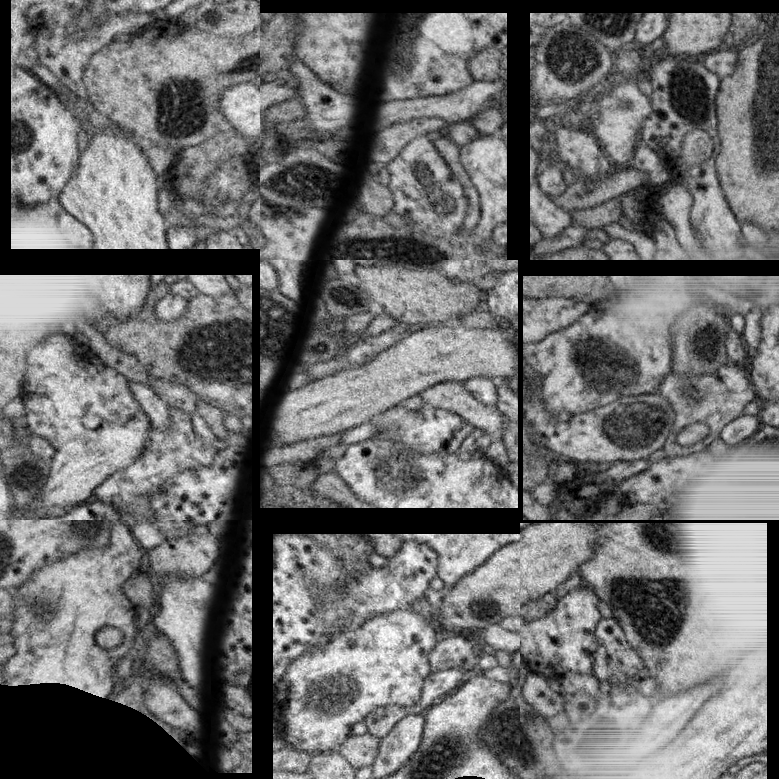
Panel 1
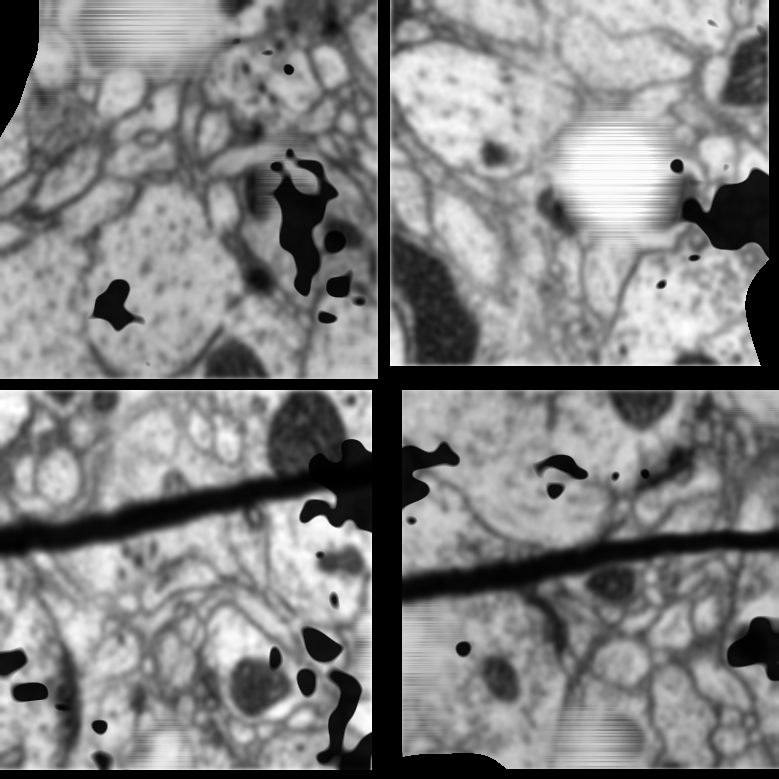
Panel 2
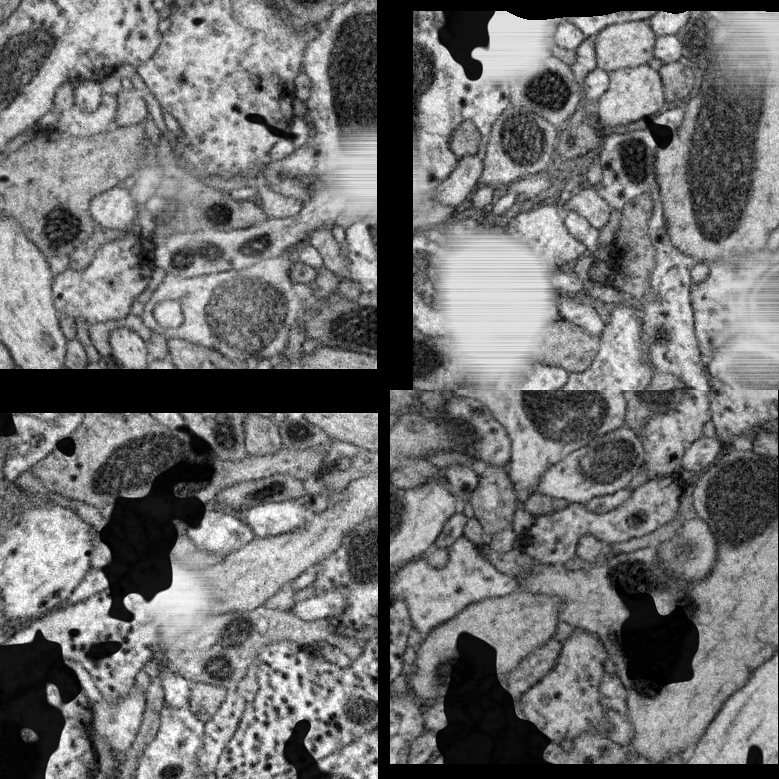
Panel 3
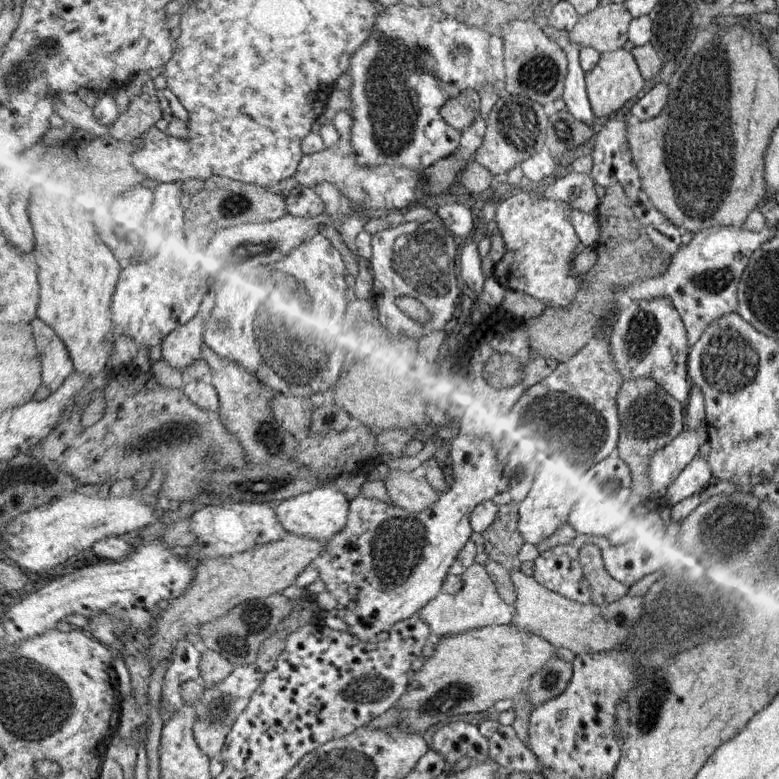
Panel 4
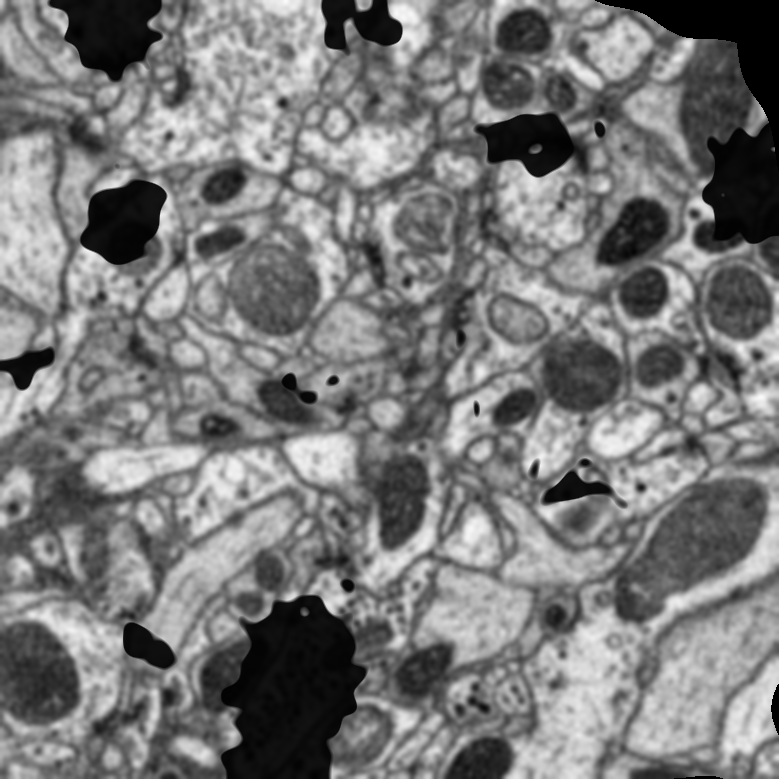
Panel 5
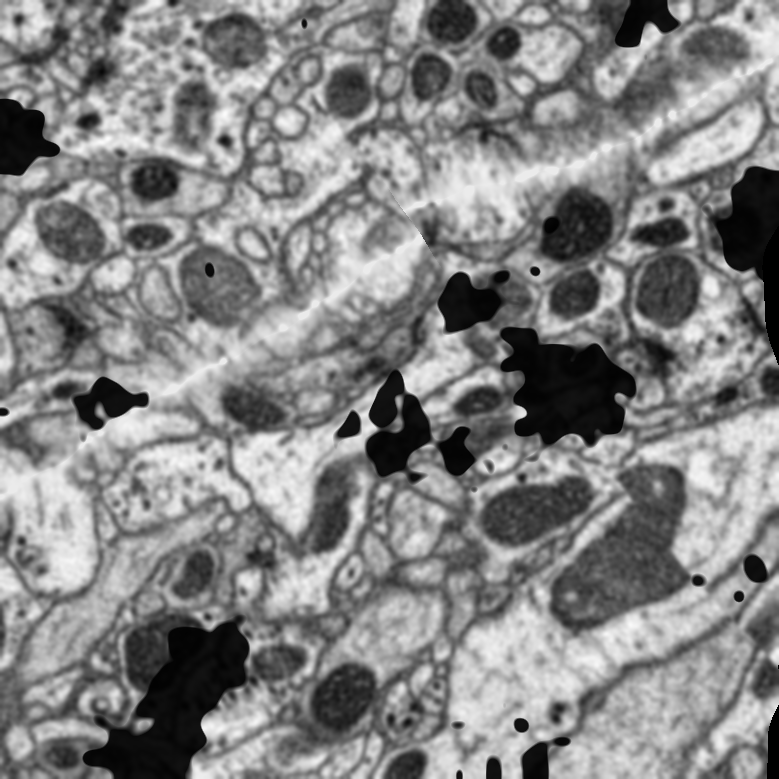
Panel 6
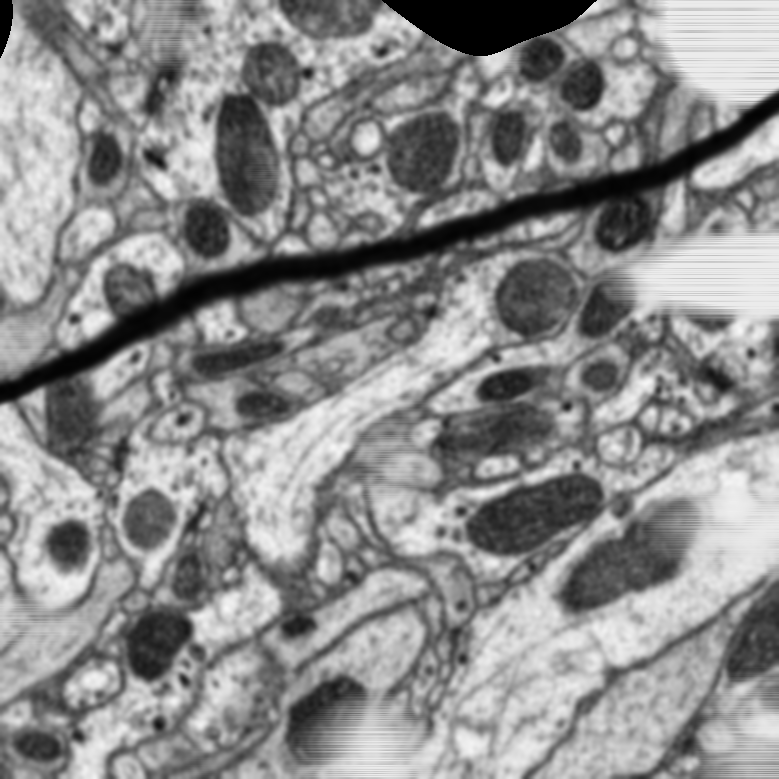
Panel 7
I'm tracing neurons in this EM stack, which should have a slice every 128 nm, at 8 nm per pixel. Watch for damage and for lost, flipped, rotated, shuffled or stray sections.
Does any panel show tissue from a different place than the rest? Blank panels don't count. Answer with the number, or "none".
2

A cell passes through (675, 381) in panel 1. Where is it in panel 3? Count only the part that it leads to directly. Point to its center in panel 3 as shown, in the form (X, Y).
(667, 437)

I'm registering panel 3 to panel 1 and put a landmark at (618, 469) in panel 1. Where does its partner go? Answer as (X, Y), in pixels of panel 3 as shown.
(589, 508)

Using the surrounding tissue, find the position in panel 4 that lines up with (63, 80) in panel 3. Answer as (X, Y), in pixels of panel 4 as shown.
(77, 86)

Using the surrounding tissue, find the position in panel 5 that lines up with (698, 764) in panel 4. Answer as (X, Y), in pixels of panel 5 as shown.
(725, 689)

